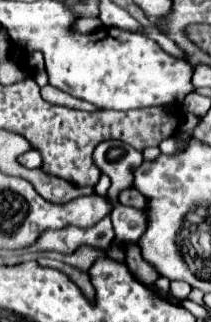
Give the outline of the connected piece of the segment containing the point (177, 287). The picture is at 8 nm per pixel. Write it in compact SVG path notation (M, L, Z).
M171 281L171 295L177 299L187 299L191 293L191 285L185 281Z

